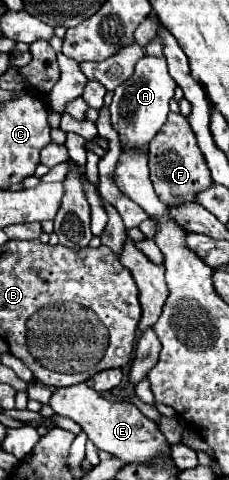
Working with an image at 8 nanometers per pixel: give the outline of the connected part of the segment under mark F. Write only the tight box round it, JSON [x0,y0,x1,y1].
[149,113,213,207]

